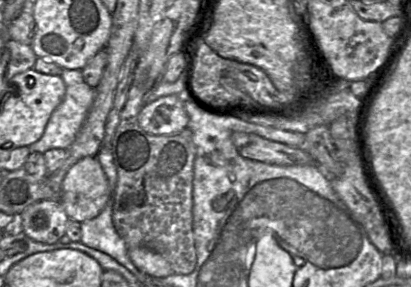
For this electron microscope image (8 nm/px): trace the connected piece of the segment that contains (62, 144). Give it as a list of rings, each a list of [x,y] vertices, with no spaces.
[[[63,69],[66,87],[63,101],[52,113],[42,137],[29,146],[30,152],[50,149],[67,150],[74,142],[95,99],[95,89],[83,79],[78,69]]]

